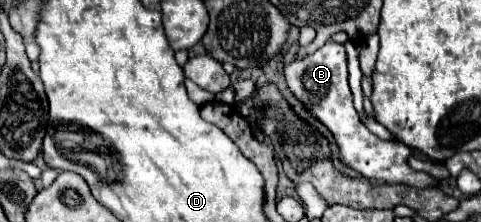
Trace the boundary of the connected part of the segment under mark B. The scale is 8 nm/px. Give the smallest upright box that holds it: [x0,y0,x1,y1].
[284,42,436,188]

